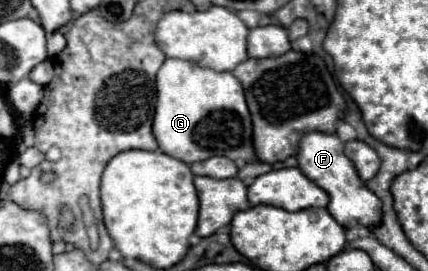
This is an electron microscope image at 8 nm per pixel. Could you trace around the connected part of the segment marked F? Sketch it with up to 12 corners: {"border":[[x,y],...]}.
{"border":[[306,132],[298,168],[330,196],[342,226],[380,222],[362,184],[336,134]]}

